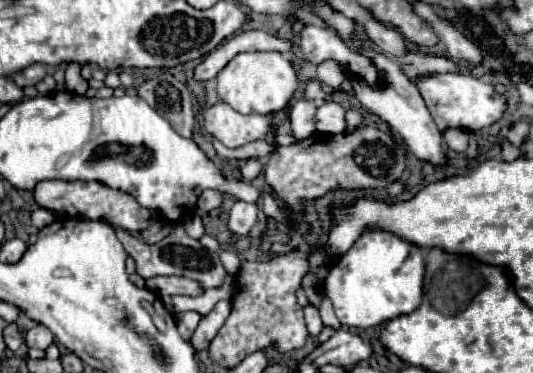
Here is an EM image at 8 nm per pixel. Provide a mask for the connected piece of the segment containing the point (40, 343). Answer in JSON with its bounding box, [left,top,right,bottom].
[25,325,55,349]

